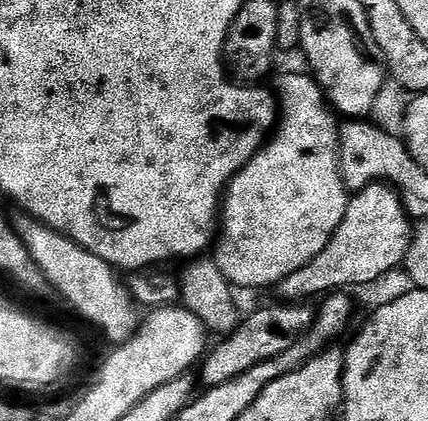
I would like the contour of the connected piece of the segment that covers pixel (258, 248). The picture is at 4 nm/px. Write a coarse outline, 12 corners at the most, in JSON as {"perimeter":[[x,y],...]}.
{"perimeter":[[313,74],[222,201],[212,258],[273,288],[346,216],[340,123]]}

